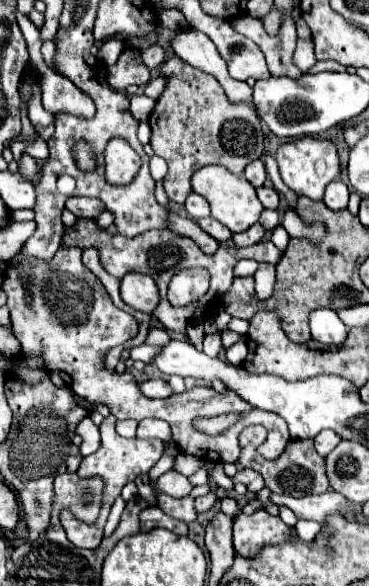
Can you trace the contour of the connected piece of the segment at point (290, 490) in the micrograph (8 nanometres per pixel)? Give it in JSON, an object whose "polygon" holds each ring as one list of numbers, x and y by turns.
{"polygon":[[292,439,284,453,278,457,278,459,260,459,256,447,252,447,252,443,242,443,242,455,240,455,240,465,242,467,250,467,254,471,260,471,264,481,266,481,266,487,274,493,286,493,286,495,292,495,292,497,302,497,302,495,308,495,308,493,324,493,328,489,328,477,326,477,326,467,324,467,324,457,320,457,314,449,314,441,308,439,308,441,296,441]]}

